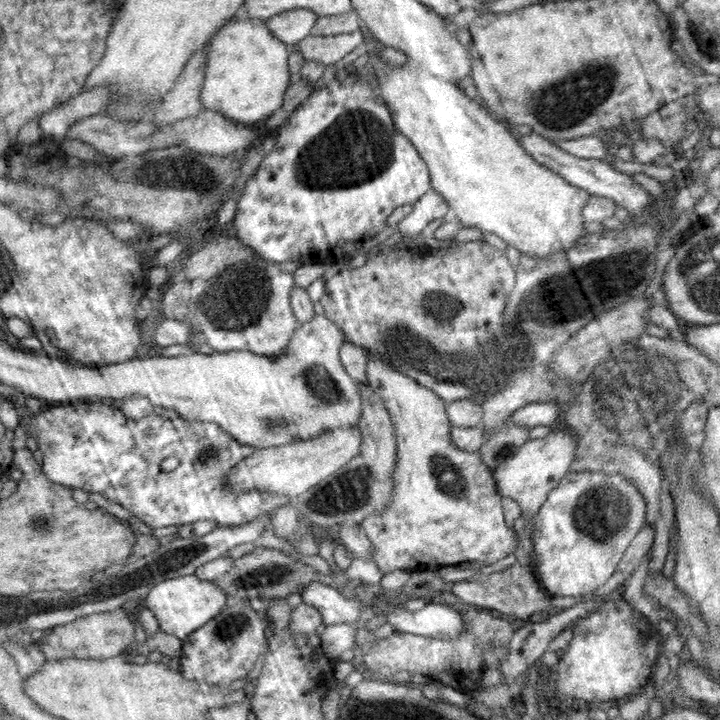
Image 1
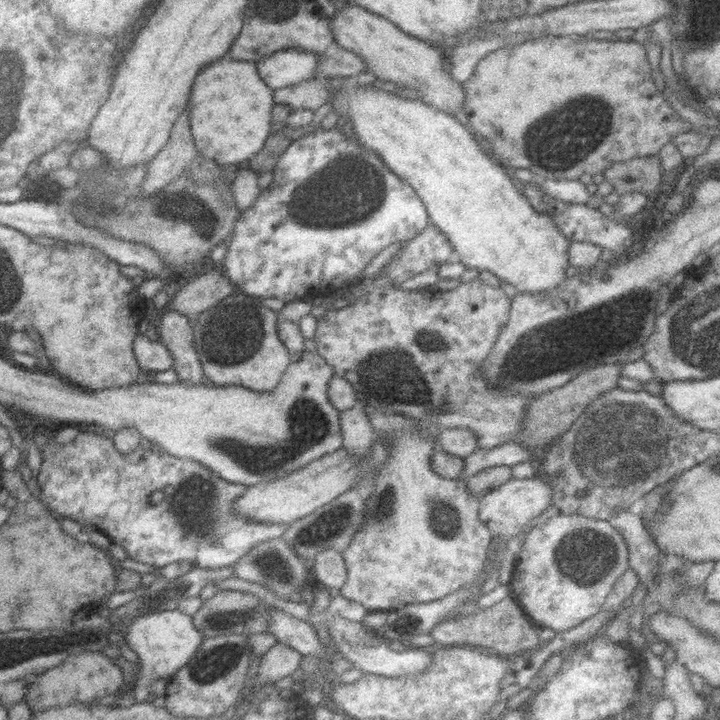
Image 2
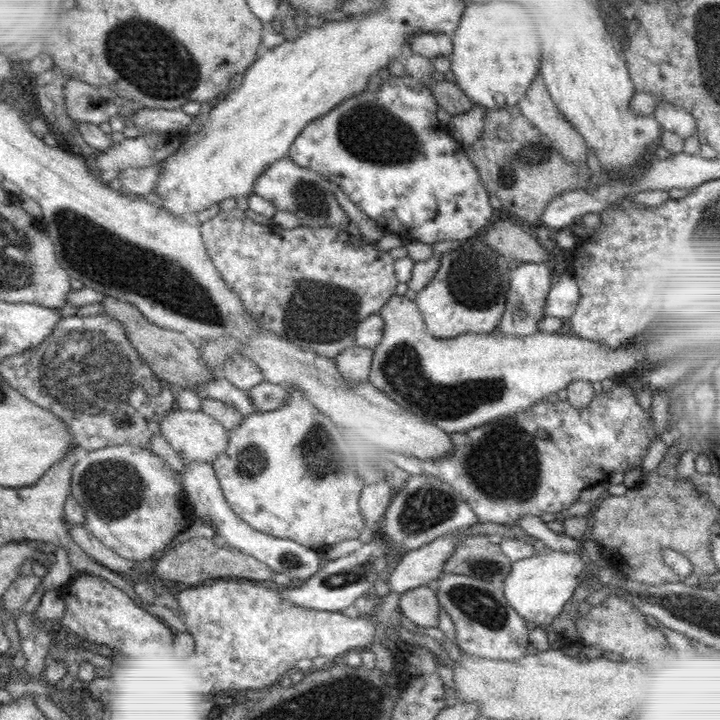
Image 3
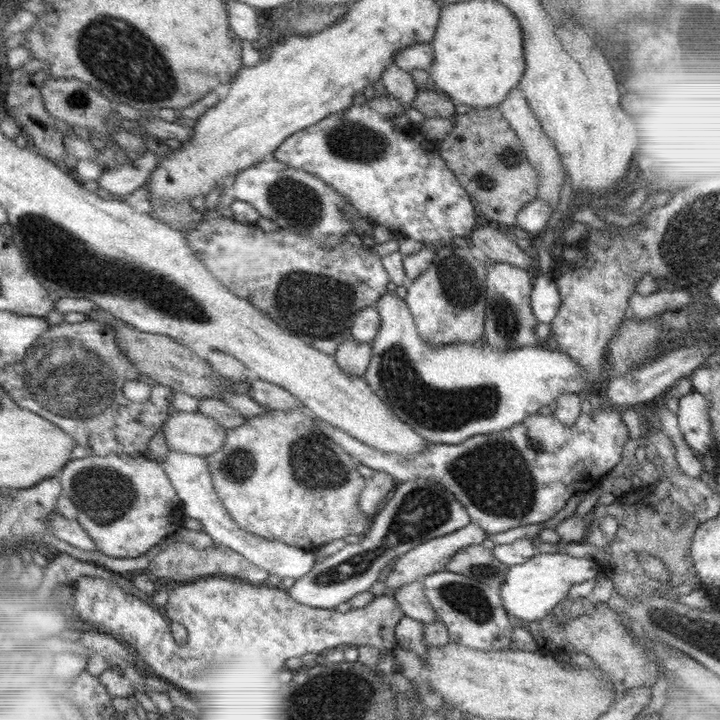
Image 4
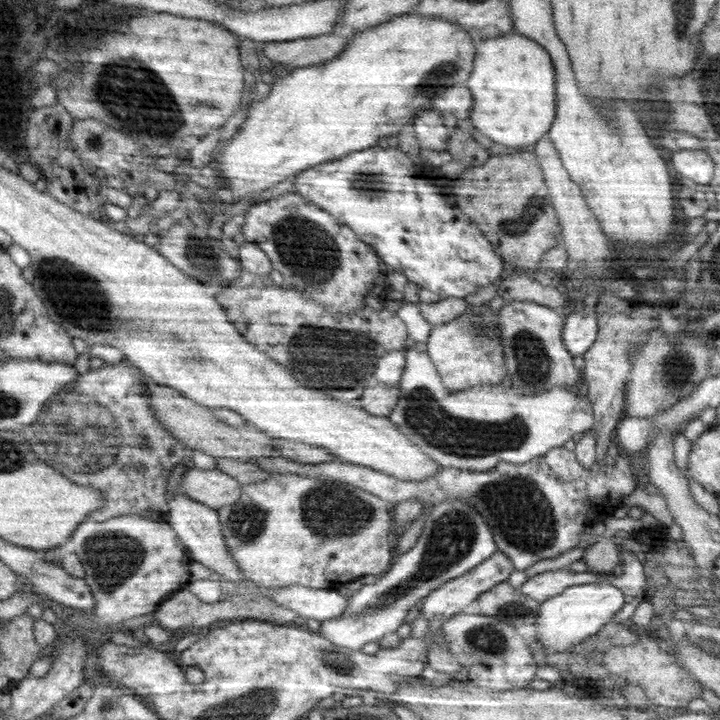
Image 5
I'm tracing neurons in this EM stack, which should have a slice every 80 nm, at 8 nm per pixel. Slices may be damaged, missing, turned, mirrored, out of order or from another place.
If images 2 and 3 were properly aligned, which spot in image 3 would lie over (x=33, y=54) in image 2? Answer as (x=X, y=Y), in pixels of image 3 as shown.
(x=688, y=6)

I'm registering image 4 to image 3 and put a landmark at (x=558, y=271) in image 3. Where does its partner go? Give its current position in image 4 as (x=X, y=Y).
(x=534, y=275)

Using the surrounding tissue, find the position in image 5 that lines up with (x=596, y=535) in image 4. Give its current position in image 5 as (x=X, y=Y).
(x=620, y=565)

